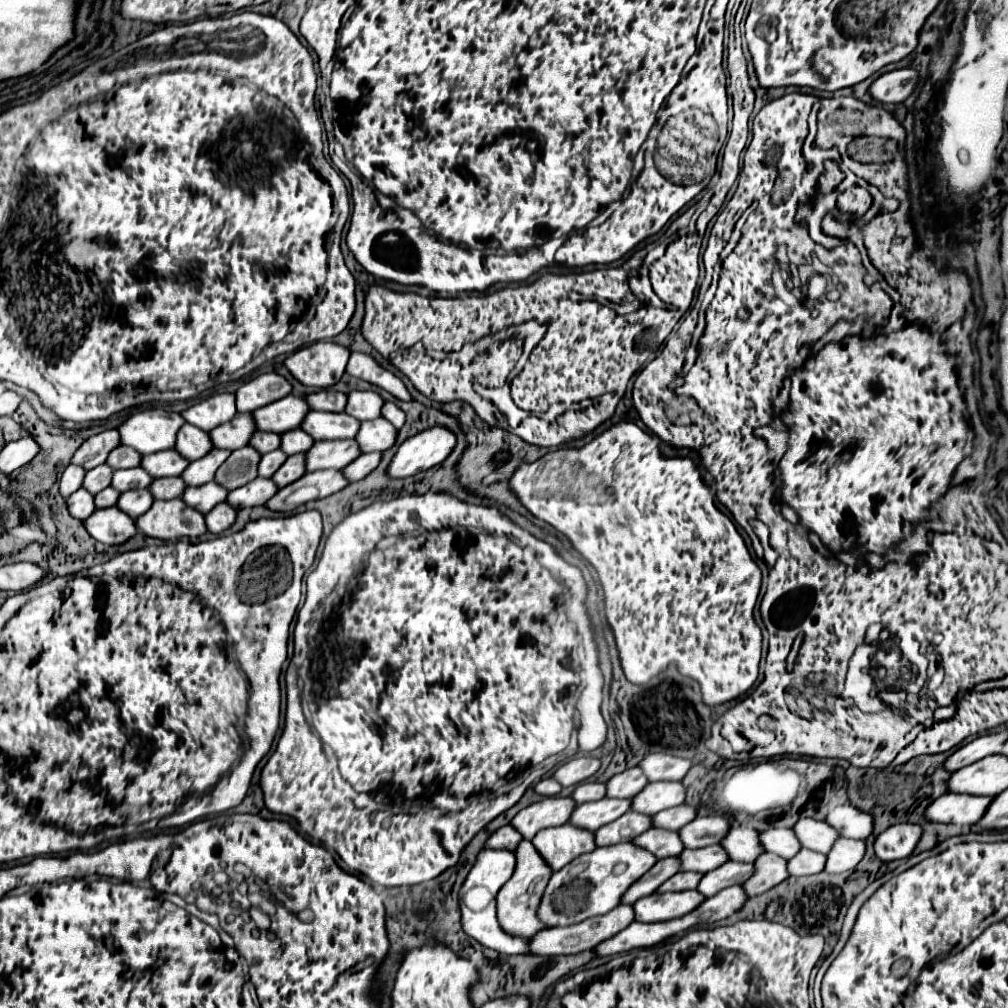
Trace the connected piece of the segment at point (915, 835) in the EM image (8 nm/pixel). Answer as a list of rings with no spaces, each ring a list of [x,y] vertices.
[[[909,823],[891,825],[875,837],[873,849],[881,861],[903,859],[903,857],[909,857],[913,853],[919,837],[921,837],[919,825],[909,825]]]

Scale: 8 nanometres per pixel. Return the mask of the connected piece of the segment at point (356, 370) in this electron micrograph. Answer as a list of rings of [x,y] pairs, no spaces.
[[[351,353],[347,369],[345,369],[351,377],[363,379],[371,385],[377,385],[385,391],[389,391],[393,397],[397,397],[399,401],[411,401],[411,395],[407,393],[403,381],[399,377],[395,377],[393,373],[389,373],[387,369],[383,369],[381,365],[377,365],[377,361],[371,355],[365,353]]]

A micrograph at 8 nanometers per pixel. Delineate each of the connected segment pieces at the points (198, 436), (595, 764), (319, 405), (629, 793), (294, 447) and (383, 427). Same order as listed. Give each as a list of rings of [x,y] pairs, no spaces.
[[[185,423],[179,431],[177,431],[177,439],[175,439],[175,449],[189,461],[193,459],[201,459],[201,455],[209,453],[213,449],[209,433],[201,431],[199,427],[193,427],[189,423]]]
[[[575,757],[567,763],[563,763],[559,769],[553,771],[553,779],[559,781],[563,787],[567,785],[577,785],[585,779],[589,779],[591,775],[595,775],[599,769],[599,759],[593,757]]]
[[[323,389],[323,391],[311,393],[311,395],[301,395],[301,397],[307,401],[307,405],[311,409],[317,409],[317,411],[341,413],[345,407],[345,393],[339,393],[333,389]]]
[[[633,767],[633,769],[625,769],[623,773],[613,775],[609,781],[605,781],[605,797],[613,797],[613,799],[631,799],[633,795],[637,795],[637,791],[641,791],[641,787],[645,787],[647,779],[645,775],[641,775],[641,769]]]
[[[291,429],[287,433],[281,435],[281,451],[285,455],[295,455],[295,453],[305,453],[309,449],[309,443],[313,439],[309,439],[309,435],[305,435],[301,429]]]
[[[373,419],[373,421],[363,421],[359,431],[357,431],[357,445],[361,453],[371,453],[371,451],[385,451],[395,443],[397,429],[391,423],[385,423],[385,419]]]

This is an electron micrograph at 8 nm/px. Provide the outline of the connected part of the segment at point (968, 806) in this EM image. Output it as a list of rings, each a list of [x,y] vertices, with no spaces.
[[[945,793],[925,809],[923,817],[929,823],[973,825],[981,817],[981,811],[985,811],[987,803],[989,803],[989,797]]]

